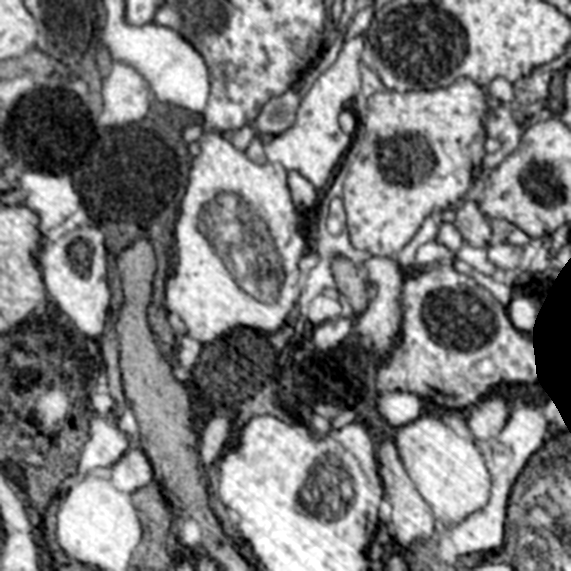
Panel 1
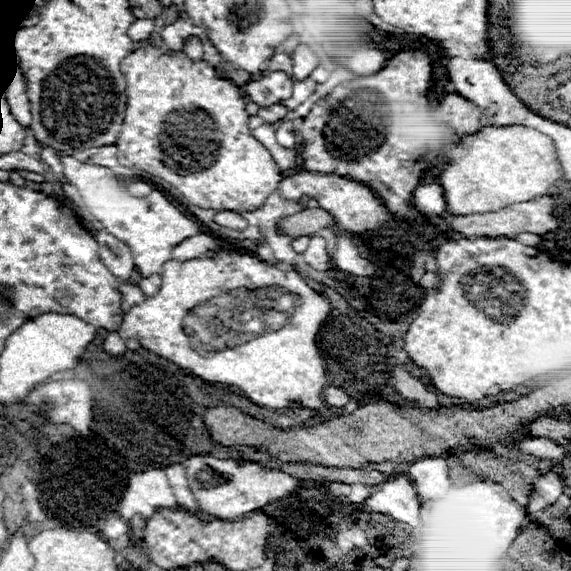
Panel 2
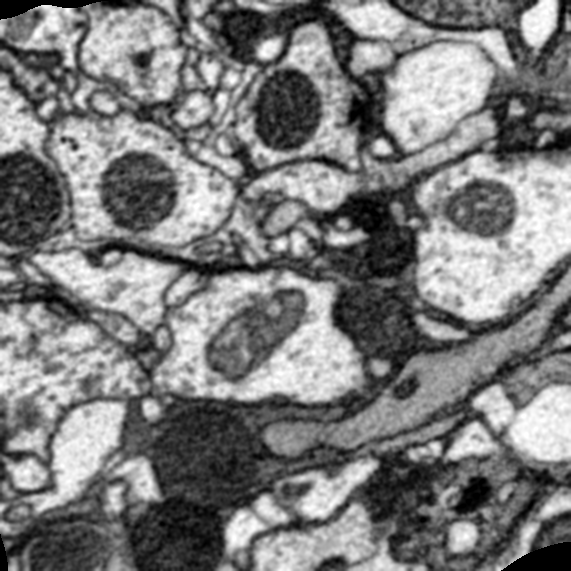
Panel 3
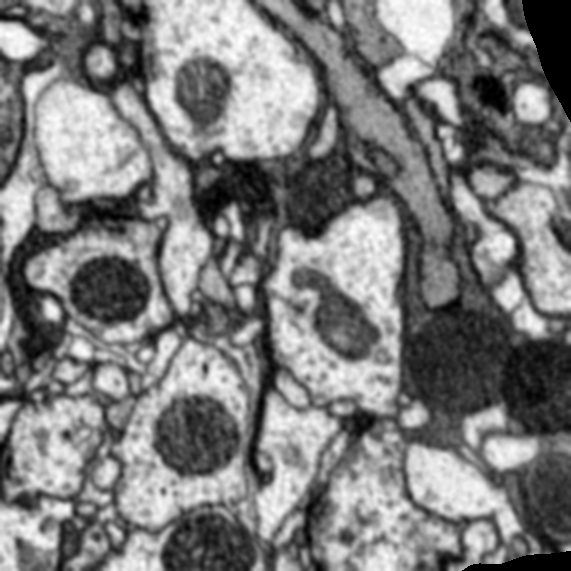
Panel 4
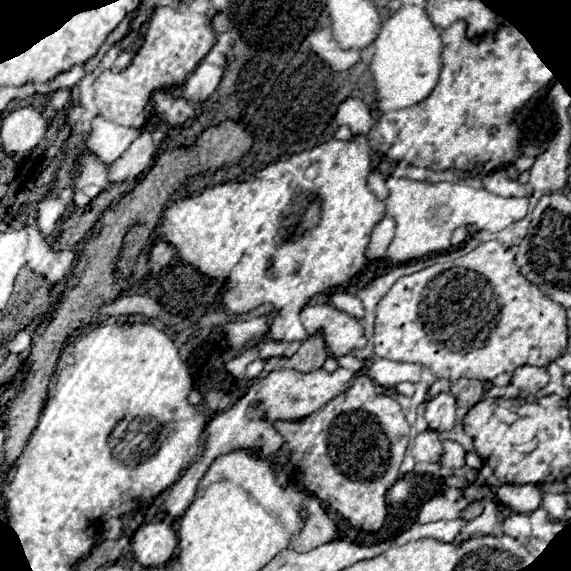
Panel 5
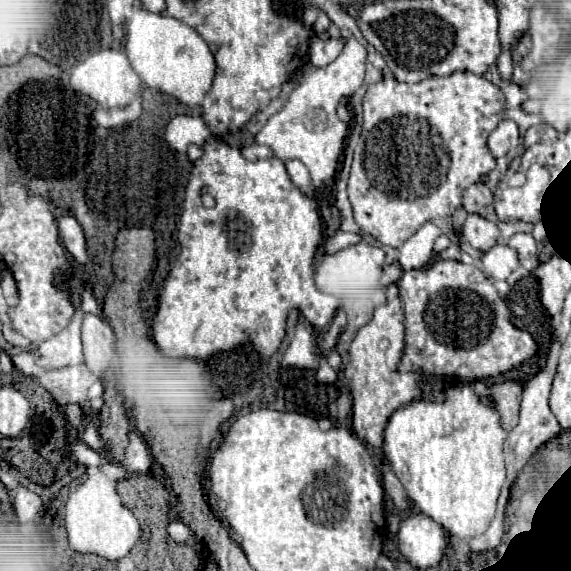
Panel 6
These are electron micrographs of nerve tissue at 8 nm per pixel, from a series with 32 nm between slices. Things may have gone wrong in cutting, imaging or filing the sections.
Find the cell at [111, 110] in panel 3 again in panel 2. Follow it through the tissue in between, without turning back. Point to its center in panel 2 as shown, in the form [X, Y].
[195, 50]

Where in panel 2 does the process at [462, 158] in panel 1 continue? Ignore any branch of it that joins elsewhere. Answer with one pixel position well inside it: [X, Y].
[188, 125]

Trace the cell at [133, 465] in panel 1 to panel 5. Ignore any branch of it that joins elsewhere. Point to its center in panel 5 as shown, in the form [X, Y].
[55, 266]

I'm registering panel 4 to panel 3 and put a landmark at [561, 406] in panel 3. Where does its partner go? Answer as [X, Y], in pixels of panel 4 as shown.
[398, 7]

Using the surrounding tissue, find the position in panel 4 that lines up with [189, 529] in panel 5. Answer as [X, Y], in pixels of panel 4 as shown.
[99, 102]

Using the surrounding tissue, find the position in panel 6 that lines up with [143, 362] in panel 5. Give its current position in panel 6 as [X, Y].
[266, 446]

